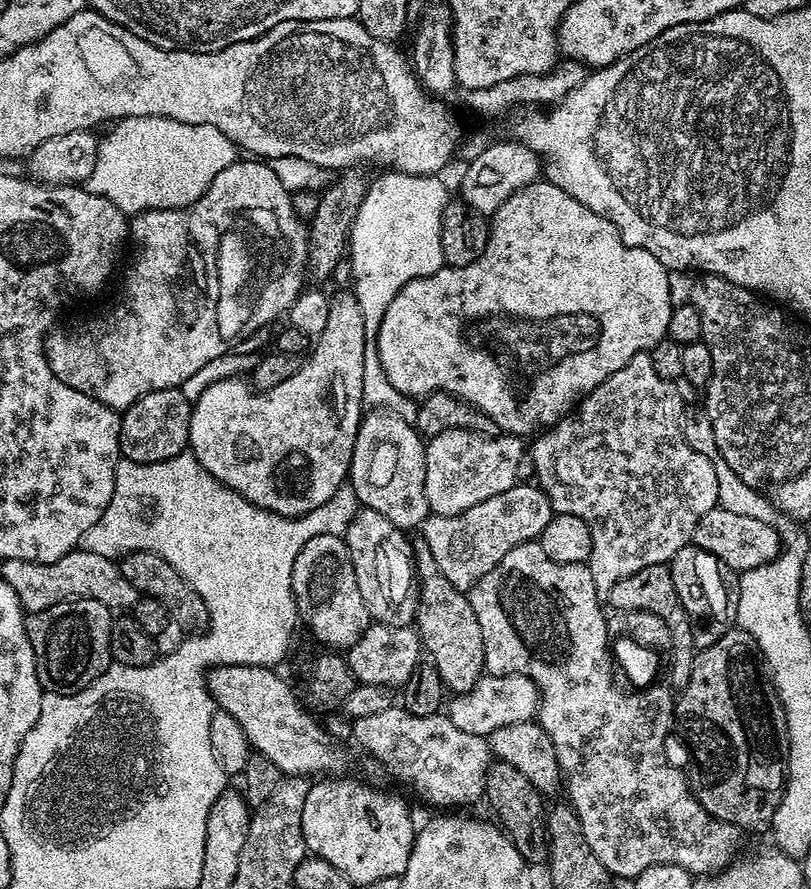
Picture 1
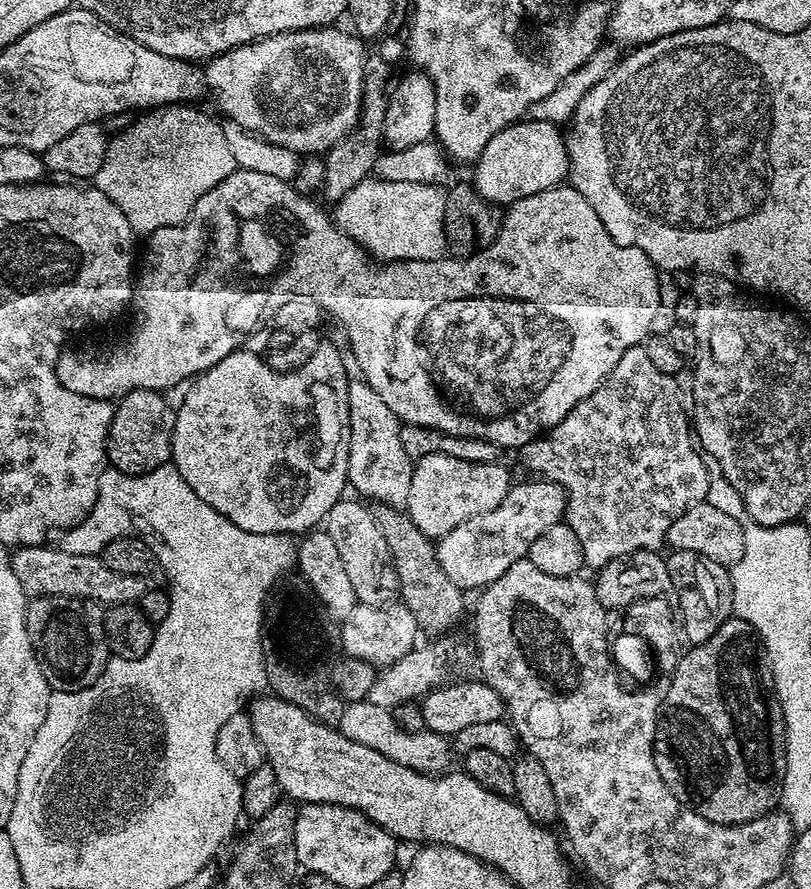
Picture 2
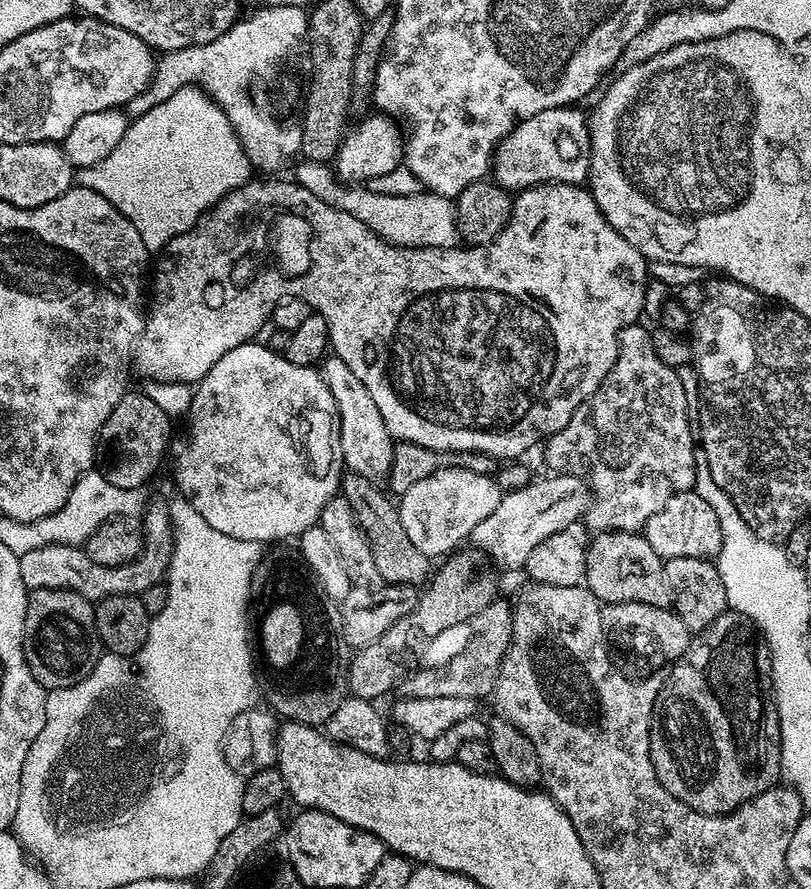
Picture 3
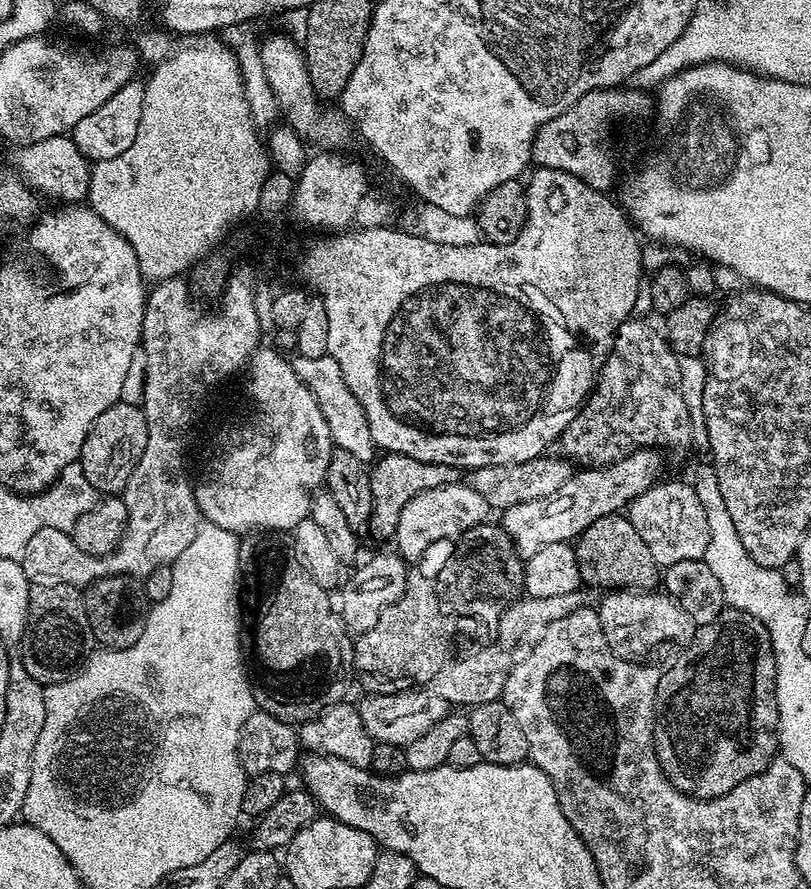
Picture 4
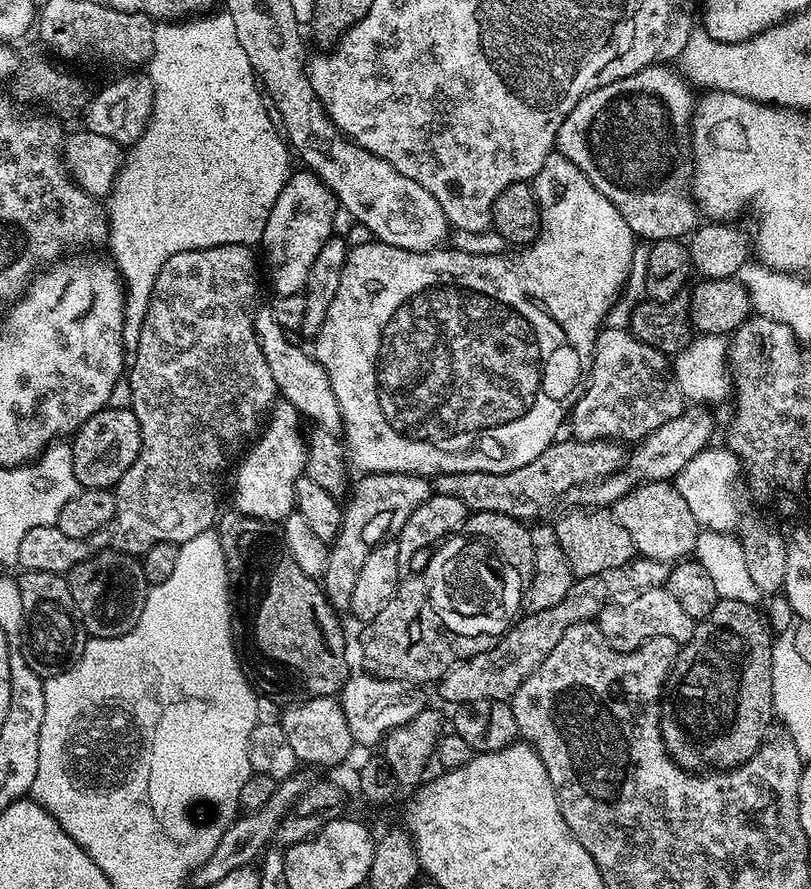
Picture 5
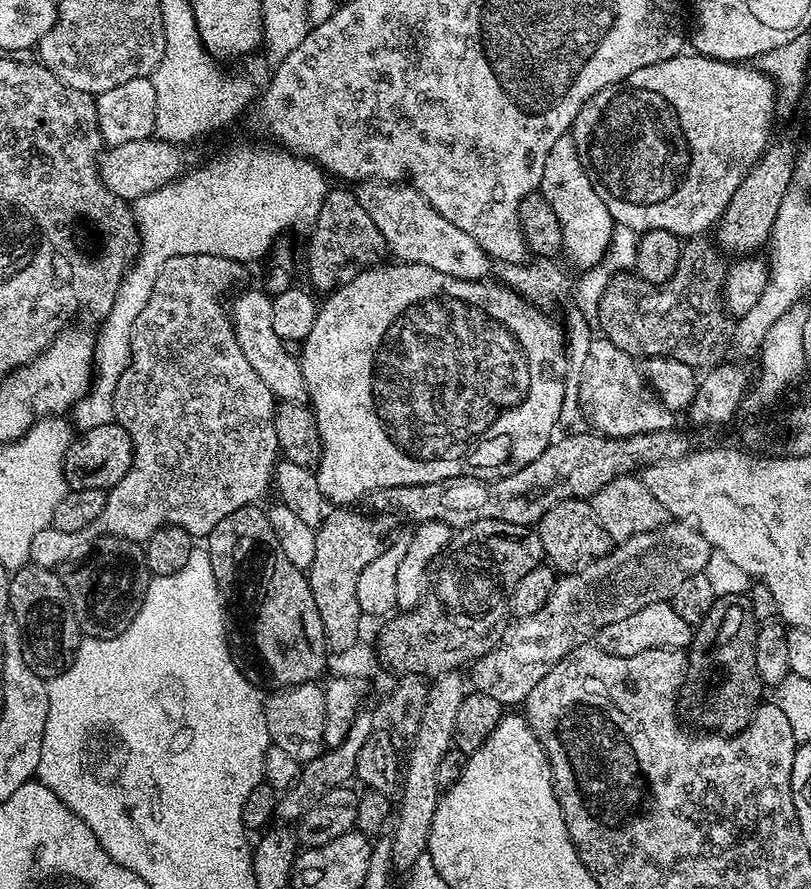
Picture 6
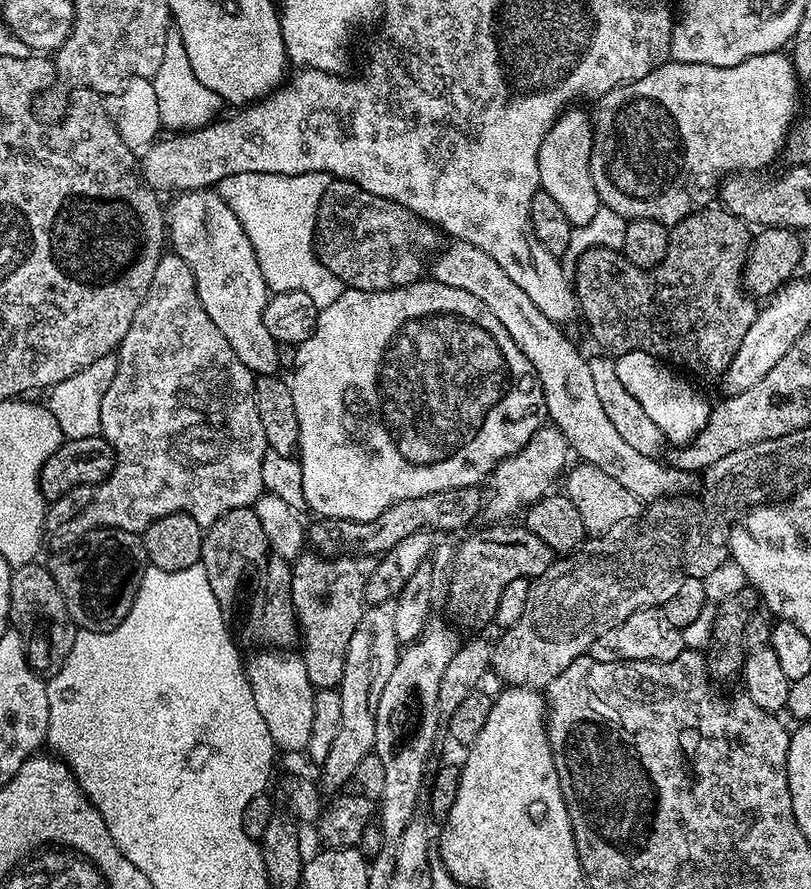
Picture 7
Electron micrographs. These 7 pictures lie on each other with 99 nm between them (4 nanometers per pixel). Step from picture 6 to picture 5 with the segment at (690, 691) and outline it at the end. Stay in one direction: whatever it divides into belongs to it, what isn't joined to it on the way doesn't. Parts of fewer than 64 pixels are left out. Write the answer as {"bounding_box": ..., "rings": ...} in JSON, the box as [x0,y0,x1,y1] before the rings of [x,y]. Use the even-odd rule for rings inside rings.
{"bounding_box":[660,599,774,770],"rings":[[[717,599],[714,610],[710,610],[705,620],[697,623],[692,637],[681,647],[660,701],[660,733],[675,764],[689,770],[708,770],[712,767],[727,770],[737,764],[745,764],[759,750],[769,735],[768,723],[774,720],[773,643],[774,636],[765,613],[756,604]]]}

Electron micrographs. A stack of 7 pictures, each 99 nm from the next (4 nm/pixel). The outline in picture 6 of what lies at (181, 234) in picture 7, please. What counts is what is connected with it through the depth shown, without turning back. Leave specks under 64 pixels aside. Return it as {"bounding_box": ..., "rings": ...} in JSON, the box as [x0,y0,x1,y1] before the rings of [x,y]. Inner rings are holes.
{"bounding_box":[230,291,306,401],"rings":[[[263,291],[260,292],[244,292],[233,302],[232,308],[230,304],[230,319],[236,341],[242,354],[246,356],[246,362],[254,366],[254,374],[258,374],[258,378],[262,378],[262,382],[270,386],[277,401],[303,401],[306,396],[306,372],[300,369],[299,362],[284,349],[287,348],[285,341],[274,334],[270,326],[272,301]]]}

